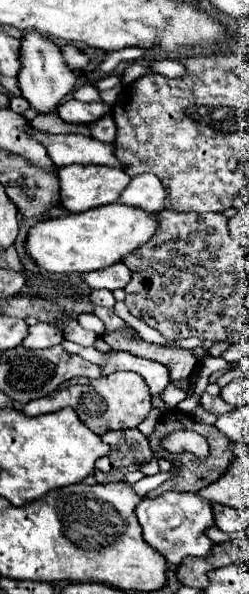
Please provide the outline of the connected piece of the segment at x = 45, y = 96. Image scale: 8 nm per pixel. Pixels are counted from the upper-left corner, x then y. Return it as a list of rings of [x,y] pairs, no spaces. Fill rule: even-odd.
[[[29,28],[23,32],[23,38],[21,38],[19,62],[21,62],[21,68],[17,74],[17,84],[19,84],[23,98],[27,98],[31,108],[39,114],[55,112],[55,108],[71,92],[71,88],[75,86],[75,80],[77,80],[75,72],[65,64],[59,46],[45,34],[41,34],[39,30]]]

